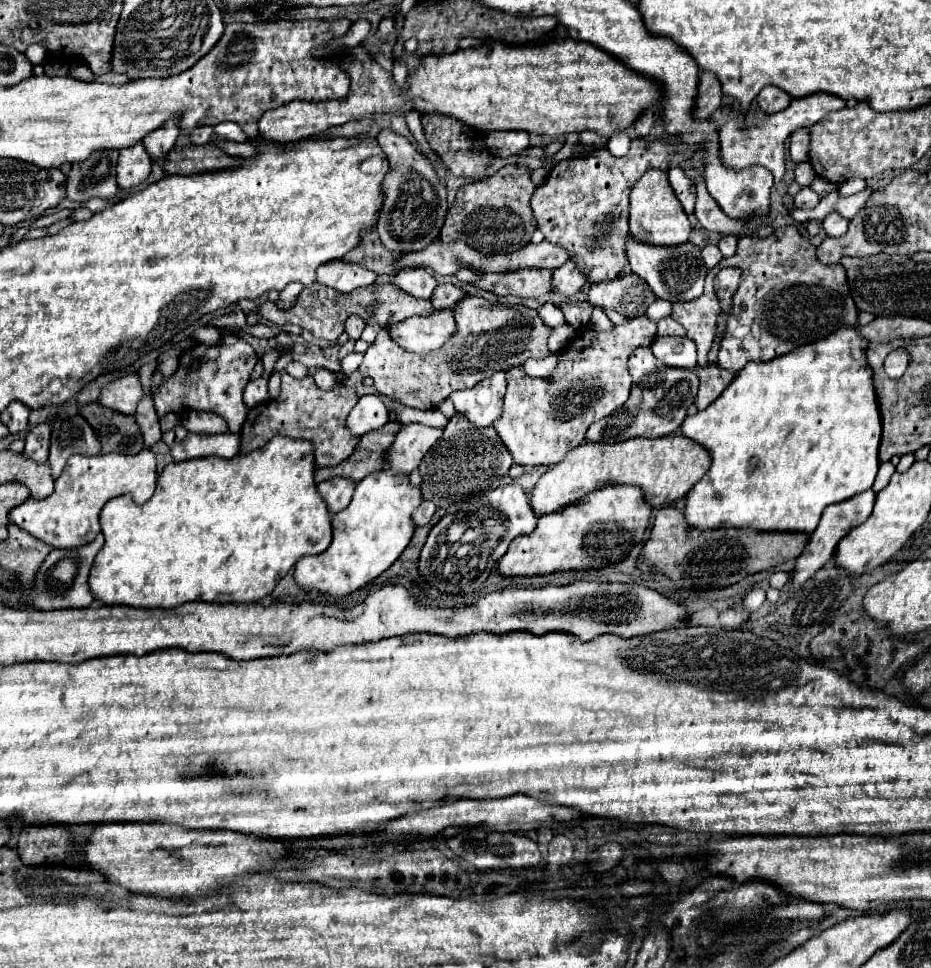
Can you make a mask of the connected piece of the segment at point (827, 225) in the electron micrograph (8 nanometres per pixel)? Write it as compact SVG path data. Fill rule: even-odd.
M831 213L831 215L821 223L821 227L825 229L825 233L827 233L829 237L843 237L843 235L847 233L847 225L849 225L849 221L843 219L843 217L837 215L837 213Z

